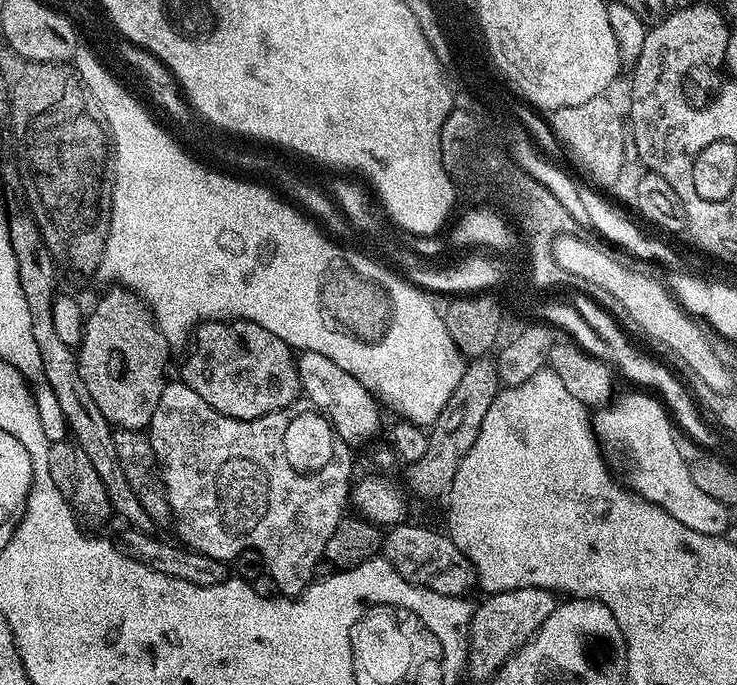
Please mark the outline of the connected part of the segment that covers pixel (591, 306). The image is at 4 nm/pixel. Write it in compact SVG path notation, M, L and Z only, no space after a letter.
M576 294L570 298L570 303L580 312L580 315L586 318L592 329L605 340L612 350L614 363L611 367L617 370L628 380L636 383L633 385L648 389L655 392L663 405L668 409L673 417L673 421L677 427L686 435L692 442L706 450L714 450L720 442L719 434L713 428L706 424L702 418L695 402L688 394L687 385L680 379L670 368L669 370L658 361L650 358L648 355L640 352L627 338L623 330L618 326L617 320L613 313L605 310L599 305L595 297L586 294Z

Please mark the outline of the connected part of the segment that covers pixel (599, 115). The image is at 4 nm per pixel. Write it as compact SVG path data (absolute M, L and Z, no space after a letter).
M607 95L590 98L582 106L562 106L550 114L553 137L568 151L568 156L589 176L597 189L605 190L620 180L624 172L624 144L626 148L626 120Z

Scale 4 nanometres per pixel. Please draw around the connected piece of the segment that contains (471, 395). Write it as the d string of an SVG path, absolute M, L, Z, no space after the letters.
M491 355L478 356L467 361L464 372L458 378L458 386L454 386L454 394L446 398L442 414L438 414L438 418L430 426L426 454L407 465L408 488L414 495L432 500L435 496L443 497L451 489L454 474L458 474L462 458L466 458L470 446L474 446L474 438L478 438L478 430L482 430L482 418L486 418L486 410L490 410L490 402L494 402L496 393L501 388L500 375L496 373Z

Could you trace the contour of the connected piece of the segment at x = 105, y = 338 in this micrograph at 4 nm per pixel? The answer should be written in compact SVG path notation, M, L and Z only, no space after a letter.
M112 286L108 293L96 304L93 312L87 313L84 321L84 337L80 339L78 363L82 382L86 382L86 390L94 397L94 402L102 414L117 429L125 428L135 432L147 429L154 418L154 410L158 407L158 398L162 398L162 390L166 383L164 371L168 368L170 349L162 330L152 316L152 309L140 299L139 295L123 286Z

